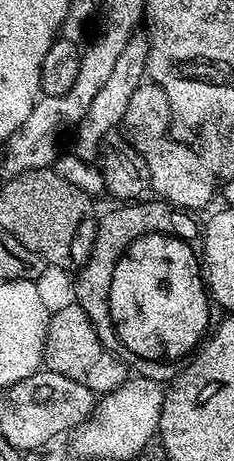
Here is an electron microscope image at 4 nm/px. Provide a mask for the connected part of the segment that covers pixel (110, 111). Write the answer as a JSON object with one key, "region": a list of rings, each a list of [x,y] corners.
{"region":[[[142,34],[132,35],[115,60],[114,68],[108,76],[107,82],[102,86],[95,97],[89,111],[76,128],[75,146],[73,152],[80,159],[87,162],[94,162],[102,152],[104,143],[108,135],[112,134],[121,124],[125,117],[125,112],[129,109],[130,98],[144,82],[147,72],[148,43]]]}

